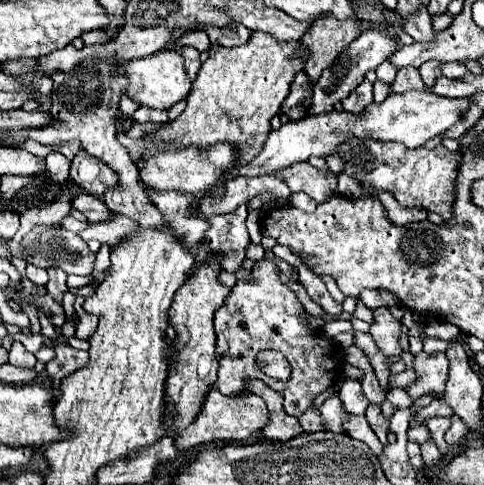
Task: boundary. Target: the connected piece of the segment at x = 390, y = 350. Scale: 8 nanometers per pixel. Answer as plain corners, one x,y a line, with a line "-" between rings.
377,308
379,314
375,314
375,322
371,324
371,336
377,342
377,346
385,352
385,356
399,356
403,350
399,348
399,336
403,324
389,312
389,308

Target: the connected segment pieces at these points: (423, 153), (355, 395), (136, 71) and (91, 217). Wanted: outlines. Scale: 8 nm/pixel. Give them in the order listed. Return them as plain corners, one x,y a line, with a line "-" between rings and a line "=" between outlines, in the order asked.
349,140
341,146
339,154
345,160
345,174
355,182
367,182
379,190
389,190
399,204
407,208
423,208
437,212
443,220
451,220
451,208
455,200
455,176
461,162
459,152
449,152
445,146
433,150
407,148
399,142
375,142
375,140
=
347,380
345,386
339,390
339,398
345,404
347,412
355,414
355,416
365,414
367,406
369,406
365,394
361,392
361,382
357,382
357,380
=
163,50
163,52
157,52
147,58
125,62
119,68
119,74
129,78
127,94
133,100
137,100
139,104
149,106
149,108
165,108
167,110
173,104
185,100
185,96
191,92
191,86
193,86
193,82
187,78
187,72
183,66
183,56
177,54
175,50
=
85,192
77,194
71,204
73,204
75,210
83,212
89,222
103,222
103,220
111,220
113,218
113,212
103,204
101,198
89,196

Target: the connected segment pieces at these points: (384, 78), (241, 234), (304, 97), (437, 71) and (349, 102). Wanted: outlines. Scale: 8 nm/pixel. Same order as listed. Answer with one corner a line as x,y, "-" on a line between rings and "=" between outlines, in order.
387,60
387,62
383,62
381,66
379,66
379,70
375,70
377,72
377,78
381,80
381,82
387,82
387,84
391,84
393,80
395,80
395,74
397,74
397,70
393,68
393,64
=
239,206
229,214
211,216
205,244
219,256
221,272
237,272
249,248
249,232
245,226
247,206
=
297,72
291,84
291,92
285,98
281,112
289,116
289,120
301,120
307,116
307,106
311,104
311,80
307,74
=
429,60
425,64
421,64
419,68
419,74
421,74
421,80
425,84
427,90
431,90
431,86
441,76
441,62
435,62
435,60
=
365,80
341,104
343,104
343,110
353,112
353,114
359,114
371,102
373,102
373,84
369,80

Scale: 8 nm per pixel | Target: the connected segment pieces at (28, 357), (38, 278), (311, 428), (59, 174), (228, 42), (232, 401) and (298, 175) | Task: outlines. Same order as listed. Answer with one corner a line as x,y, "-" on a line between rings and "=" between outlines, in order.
13,342
11,350
9,350
9,362
19,368
35,368
37,360
31,352
25,350
25,346
21,342
=
27,264
27,274
25,274
33,284
41,284
41,286
45,286
47,284
47,270
43,270
43,268
37,268
37,266
33,266
33,264
=
313,406
303,412
303,416
299,418
299,422
301,422
301,426
303,426
303,430
307,434
313,434
313,432
319,432
319,430
327,430
325,422
323,422
323,418
319,414
319,410
313,408
=
51,152
51,154
45,158
45,164
47,164
47,172
49,172
51,182
65,184
65,180
69,178
71,160
67,160
67,158
65,158
63,154
59,154
59,152
=
241,24
234,31
213,28
213,26
203,26
203,30
211,36
212,44
223,44
223,46
231,46
231,48
245,44
251,36
251,30
=
215,386
209,390
207,400
203,404
201,414
195,418
195,422
191,426
187,426
185,430
177,432
177,448
179,450
189,450
201,444
211,444
211,442
243,442
247,438
251,438
253,434
261,432
263,426
267,424
269,418
269,410
267,404
263,402
261,396
257,394
239,394
235,398
223,396
=
299,162
295,166
287,166
287,168
277,170
273,174
279,180
283,180
291,192
305,192
319,204
339,192
337,190
337,178
335,176
329,176
329,178
323,176
309,162

